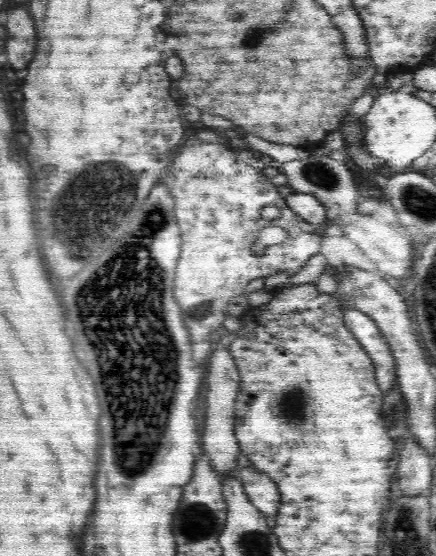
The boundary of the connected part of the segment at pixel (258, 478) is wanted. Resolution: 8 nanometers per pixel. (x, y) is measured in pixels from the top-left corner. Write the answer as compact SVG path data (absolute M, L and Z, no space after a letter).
M251 466L238 469L234 475L244 486L250 502L266 516L275 516L281 501L280 490L272 478Z

